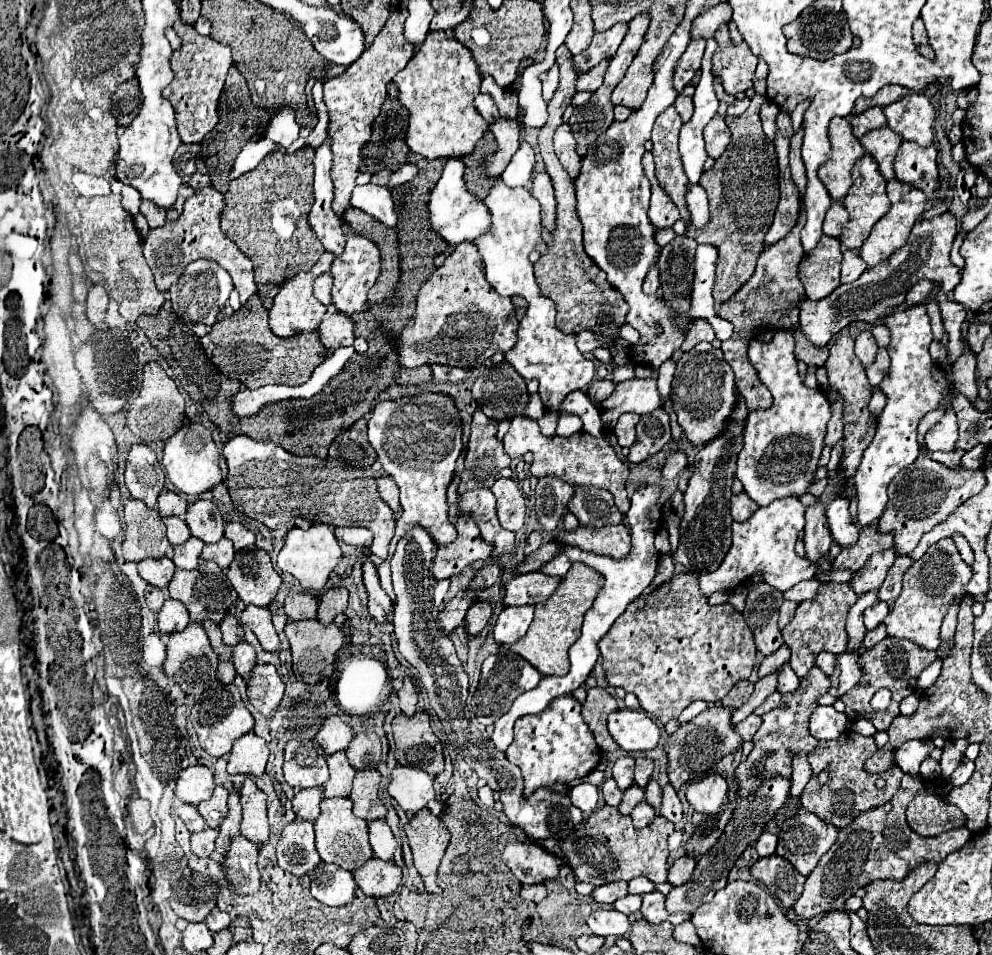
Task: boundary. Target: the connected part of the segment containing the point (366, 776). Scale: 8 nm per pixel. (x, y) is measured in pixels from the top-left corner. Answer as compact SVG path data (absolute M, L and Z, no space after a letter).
M358 771L354 777L350 799L354 803L354 815L372 823L374 819L386 819L388 809L378 797L380 789L380 773L378 771Z

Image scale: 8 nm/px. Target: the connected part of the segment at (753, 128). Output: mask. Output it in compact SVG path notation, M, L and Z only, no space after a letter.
M746 109L744 115L726 117L724 121L732 131L732 141L716 165L700 179L700 185L710 197L710 223L704 229L690 225L686 231L686 235L698 243L712 243L720 251L714 287L718 307L752 277L778 203L778 159L772 141L768 141L762 131L760 117L748 117Z

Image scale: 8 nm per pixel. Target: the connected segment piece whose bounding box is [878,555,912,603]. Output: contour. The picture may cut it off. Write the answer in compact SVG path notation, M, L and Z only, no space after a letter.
M908 555L898 557L898 559L894 561L894 565L890 567L890 571L888 571L888 575L886 575L882 587L878 589L878 599L880 599L880 601L892 603L892 601L900 595L902 575L904 575L904 571L906 571L910 565L912 565L912 561L908 559Z

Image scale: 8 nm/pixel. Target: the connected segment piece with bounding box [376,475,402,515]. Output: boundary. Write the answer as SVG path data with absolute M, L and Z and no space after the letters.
M382 475L382 477L376 479L376 483L378 483L378 493L382 495L382 501L398 515L402 507L400 507L400 501L398 501L398 485L394 483L394 479Z

